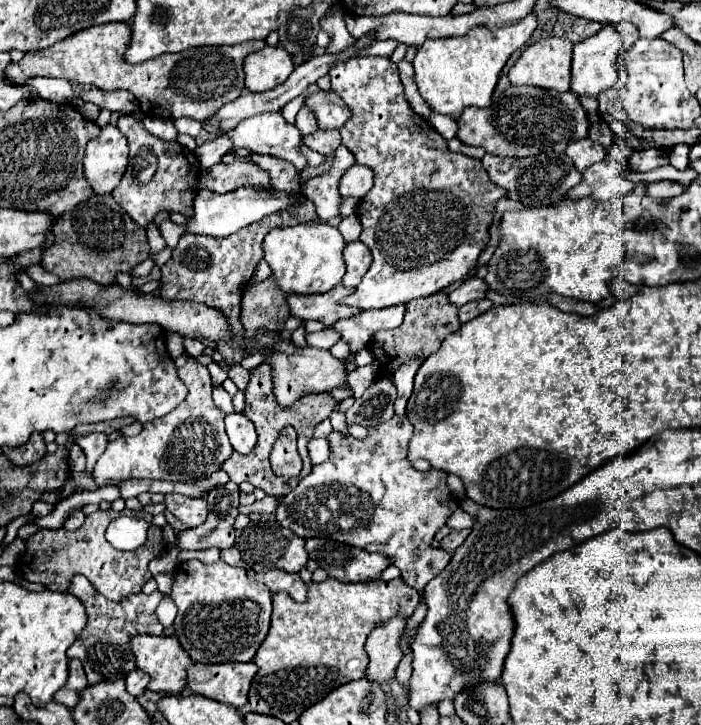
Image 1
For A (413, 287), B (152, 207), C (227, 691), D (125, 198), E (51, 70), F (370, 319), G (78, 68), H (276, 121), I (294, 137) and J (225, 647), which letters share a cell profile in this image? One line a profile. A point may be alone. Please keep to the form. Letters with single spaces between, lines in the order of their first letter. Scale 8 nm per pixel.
A
B D
C
E G
F
H I
J

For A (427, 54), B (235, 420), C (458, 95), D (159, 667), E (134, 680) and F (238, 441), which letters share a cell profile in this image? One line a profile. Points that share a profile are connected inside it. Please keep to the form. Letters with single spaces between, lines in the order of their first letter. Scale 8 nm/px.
A C
B F
D
E

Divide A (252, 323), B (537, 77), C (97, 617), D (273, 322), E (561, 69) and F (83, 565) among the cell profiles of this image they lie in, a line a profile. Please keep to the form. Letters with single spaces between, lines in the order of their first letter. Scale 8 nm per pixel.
A D
B E
C
F

